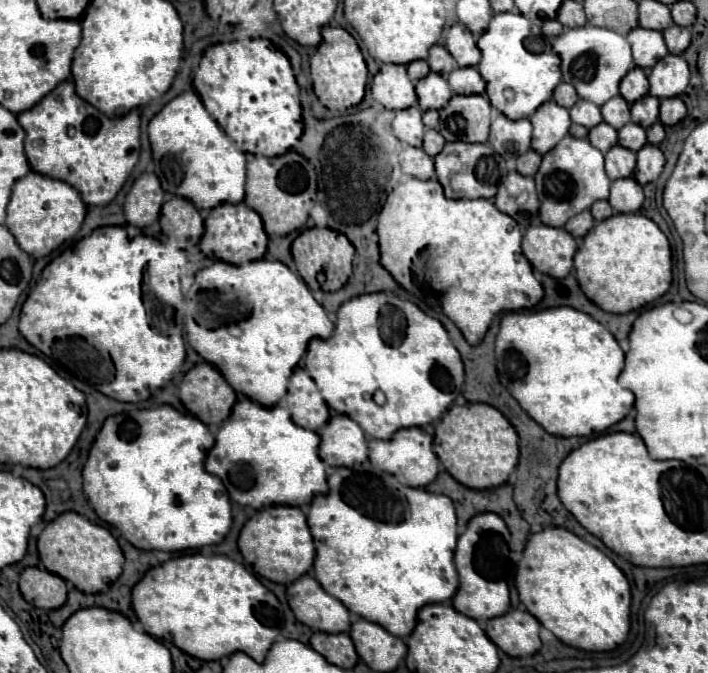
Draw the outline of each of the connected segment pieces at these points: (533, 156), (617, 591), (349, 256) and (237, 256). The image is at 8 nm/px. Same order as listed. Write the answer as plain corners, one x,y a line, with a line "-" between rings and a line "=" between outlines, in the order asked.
527,150
525,154
521,154
517,158
517,172
523,176
533,176
537,172
537,166
541,164
541,154
537,154
535,150
=
549,526
529,538
515,588
527,612
567,646
607,652
627,638
631,590
625,574
609,556
565,528
=
309,228
301,232
291,246
291,254
297,266
297,272
305,280
305,284
311,290
323,290
323,292
335,292
345,286
345,282
351,276
353,270
353,254
355,248
353,244
343,236
337,234
335,230
329,228
=
221,204
209,212
205,220
205,232
203,232
199,246
201,246
201,252
209,260
241,264
241,262
263,258
267,250
267,234
255,210
249,210
245,204

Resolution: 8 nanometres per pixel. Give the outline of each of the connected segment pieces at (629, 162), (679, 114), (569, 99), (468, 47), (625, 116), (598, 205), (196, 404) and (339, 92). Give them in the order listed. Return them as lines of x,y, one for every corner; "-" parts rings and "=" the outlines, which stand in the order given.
613,146
609,152
605,152
605,172
609,180
627,178
633,174
633,168
635,168
635,152
623,146
=
665,98
661,100
661,112
659,122
665,126
677,124
685,116
685,104
679,98
=
559,82
553,90
553,100
563,106
563,108
571,108
577,102
577,92
573,90
573,86
569,86
567,82
=
453,24
447,32
447,50
455,58
457,66
477,66
481,52
477,48
475,36
461,24
=
621,96
617,98
611,98
609,102
605,102
601,106
601,116
603,120
613,126
615,130
619,130
621,126
625,126
629,120
631,120
631,114
629,114
629,102
625,102
=
597,200
597,202
591,206
591,214
593,214
593,218
595,218
597,222
601,222
601,220
605,220
605,218
609,218
609,216
613,214
613,208
609,206
607,200
=
207,362
193,366
181,380
179,388
181,402
203,422
211,422
219,414
219,424
229,418
231,408
237,400
231,386
221,374
=
325,26
321,30
321,36
323,36
323,42
319,44
317,52
309,60
313,88
315,88
319,102
329,110
345,110
349,106
359,104
365,96
367,66
365,66
365,60
363,60
363,54
361,54
357,42
353,40
353,36
347,30
343,30
339,26
335,26
335,28

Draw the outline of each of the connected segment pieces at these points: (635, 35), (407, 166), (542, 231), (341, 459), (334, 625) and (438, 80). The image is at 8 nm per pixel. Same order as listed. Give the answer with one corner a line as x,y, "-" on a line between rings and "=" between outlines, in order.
633,28
627,34
627,40
633,50
633,62
635,66
649,70
655,66
661,58
667,56
667,46
663,42
663,34
657,30
645,30
645,28
=
405,146
401,150
401,168
405,174
415,176
419,180
429,180
435,176
435,168
433,168
433,160
423,152
423,148
413,148
413,146
=
531,226
523,236
521,248
535,270
553,278
565,278
573,268
577,244
565,228
=
331,416
331,420
319,430
319,436
319,456
325,466
353,466
367,460
365,434
349,416
=
311,574
289,584
287,596
293,614
305,626
327,634
349,630
349,610
337,598
329,596
=
433,72
421,78
415,90
417,90
417,104
421,106
421,110
441,110
453,96
447,80

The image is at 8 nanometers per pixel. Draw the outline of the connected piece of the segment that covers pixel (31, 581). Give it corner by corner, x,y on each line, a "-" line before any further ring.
25,568
19,578
19,590
29,604
41,610
61,608
67,600
65,580
41,568

